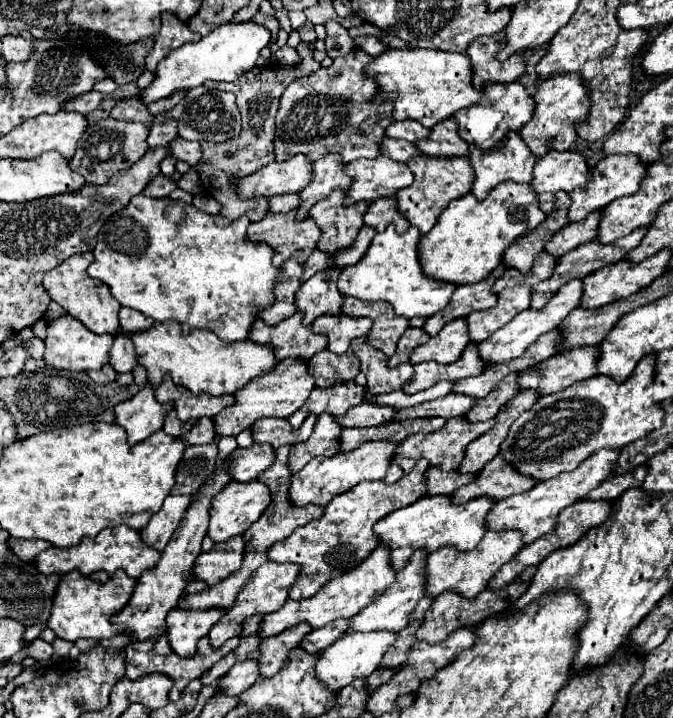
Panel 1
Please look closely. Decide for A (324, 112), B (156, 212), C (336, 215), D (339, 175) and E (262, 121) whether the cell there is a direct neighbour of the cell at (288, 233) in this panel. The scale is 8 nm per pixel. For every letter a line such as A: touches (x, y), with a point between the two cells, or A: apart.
A: apart
B: touches (260, 240)
C: touches (317, 226)
D: touches (299, 217)
E: touches (261, 219)

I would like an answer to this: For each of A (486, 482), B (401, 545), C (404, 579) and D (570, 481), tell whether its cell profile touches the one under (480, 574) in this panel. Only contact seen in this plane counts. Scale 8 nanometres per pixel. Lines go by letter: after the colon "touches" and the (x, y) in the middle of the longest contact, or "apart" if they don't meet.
A: apart
B: touches (459, 548)
C: touches (425, 574)
D: touches (509, 529)

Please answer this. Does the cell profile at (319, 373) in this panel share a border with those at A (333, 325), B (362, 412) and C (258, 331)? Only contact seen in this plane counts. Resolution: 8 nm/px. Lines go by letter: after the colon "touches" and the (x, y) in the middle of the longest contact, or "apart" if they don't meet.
A: touches (337, 352)
B: apart
C: touches (317, 352)

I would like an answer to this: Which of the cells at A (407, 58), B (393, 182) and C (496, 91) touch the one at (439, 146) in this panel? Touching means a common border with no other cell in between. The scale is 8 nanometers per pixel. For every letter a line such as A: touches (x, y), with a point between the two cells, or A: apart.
A: touches (440, 122)
B: apart
C: touches (458, 132)

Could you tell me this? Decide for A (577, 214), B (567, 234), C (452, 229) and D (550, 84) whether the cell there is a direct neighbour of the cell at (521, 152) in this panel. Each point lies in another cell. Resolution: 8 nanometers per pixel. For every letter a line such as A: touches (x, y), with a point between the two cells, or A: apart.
A: apart
B: apart
C: touches (495, 187)
D: touches (527, 145)

